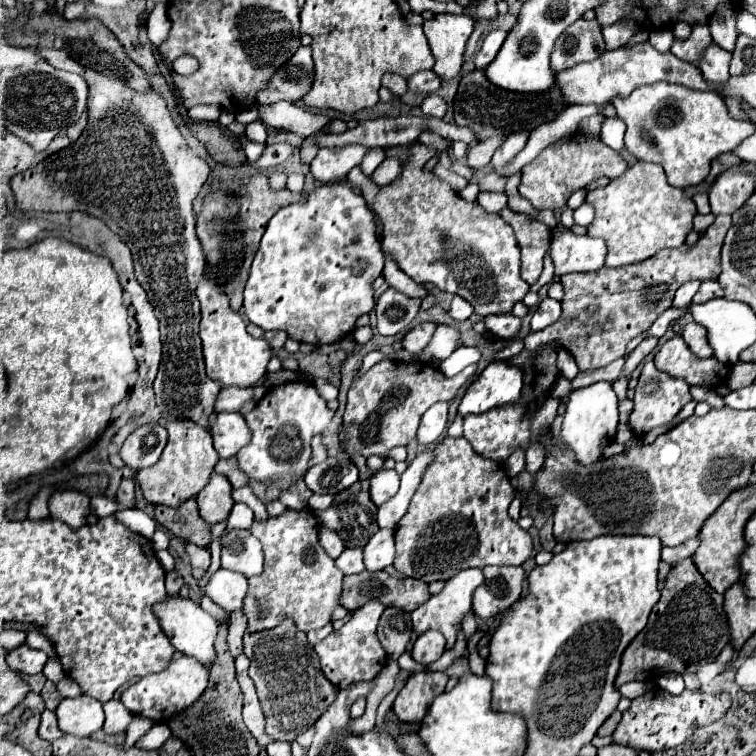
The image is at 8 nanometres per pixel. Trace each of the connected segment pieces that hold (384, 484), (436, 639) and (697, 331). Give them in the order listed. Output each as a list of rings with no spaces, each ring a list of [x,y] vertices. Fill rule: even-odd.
[[[395,469],[381,471],[369,481],[369,485],[371,485],[369,493],[371,493],[373,503],[381,505],[381,503],[391,499],[399,491],[399,473]]]
[[[431,629],[431,631],[425,631],[423,635],[417,637],[417,641],[411,649],[411,657],[417,663],[427,665],[427,663],[437,661],[443,655],[443,649],[445,649],[445,637],[439,631]]]
[[[689,323],[683,331],[683,339],[685,343],[691,347],[691,351],[699,357],[711,357],[713,349],[707,341],[707,331],[703,327],[699,327],[697,323]]]

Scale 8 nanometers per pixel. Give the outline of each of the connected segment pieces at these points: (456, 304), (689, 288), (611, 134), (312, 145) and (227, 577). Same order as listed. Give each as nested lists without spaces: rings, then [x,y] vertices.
[[[453,297],[451,301],[451,307],[447,311],[455,321],[465,321],[469,319],[469,315],[473,313],[473,307],[463,299],[463,297]]]
[[[689,281],[689,283],[681,285],[681,287],[677,289],[677,293],[675,293],[675,299],[673,299],[673,305],[675,305],[675,307],[687,307],[687,305],[691,303],[693,295],[697,293],[699,285],[701,285],[701,281]]]
[[[609,117],[601,125],[601,139],[615,151],[621,151],[623,145],[623,135],[625,135],[625,123],[619,117]]]
[[[307,137],[307,139],[303,141],[303,147],[301,147],[301,161],[303,161],[303,163],[311,163],[311,159],[315,157],[317,151],[319,151],[319,145],[317,145],[311,137]]]
[[[219,569],[207,585],[207,595],[227,613],[243,607],[247,593],[247,577],[243,573]]]

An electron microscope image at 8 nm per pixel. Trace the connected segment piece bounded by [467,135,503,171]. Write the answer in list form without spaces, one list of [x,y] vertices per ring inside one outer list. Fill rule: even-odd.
[[[503,135],[501,137],[489,137],[485,141],[479,141],[475,147],[469,149],[469,153],[467,153],[467,165],[471,169],[475,169],[475,171],[481,169],[481,167],[485,167],[491,161],[491,157],[493,157],[493,153],[499,147],[501,141],[503,141]]]

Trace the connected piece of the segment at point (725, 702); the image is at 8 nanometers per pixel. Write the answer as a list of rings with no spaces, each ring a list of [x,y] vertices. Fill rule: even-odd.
[[[659,687],[649,689],[643,697],[633,699],[629,711],[623,713],[619,721],[613,741],[619,745],[635,747],[637,751],[665,751],[681,745],[697,727],[719,721],[731,707],[729,693],[701,693],[701,691],[683,691],[681,695],[671,695]]]

